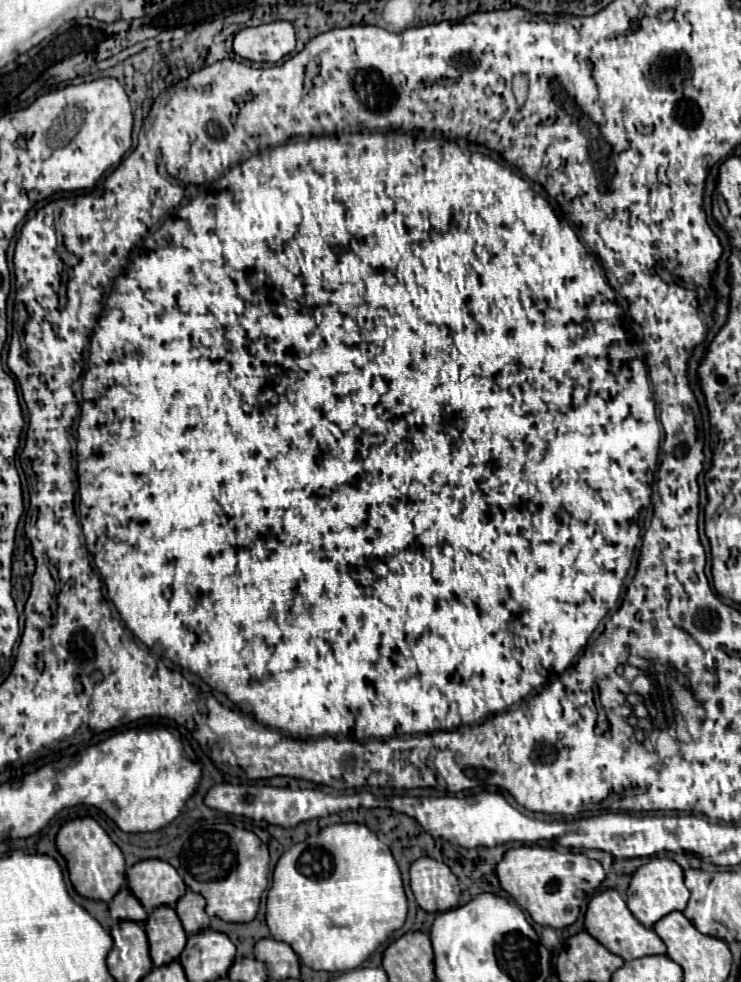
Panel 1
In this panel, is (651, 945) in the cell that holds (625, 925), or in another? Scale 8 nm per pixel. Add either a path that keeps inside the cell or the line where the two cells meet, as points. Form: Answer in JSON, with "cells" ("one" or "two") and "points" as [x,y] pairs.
{"cells":"one","points":[[638,938]]}

